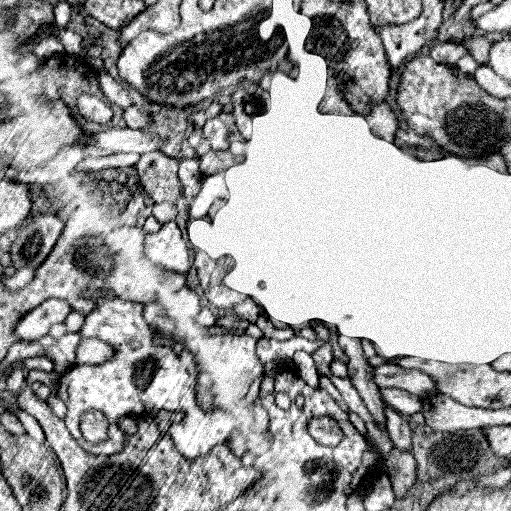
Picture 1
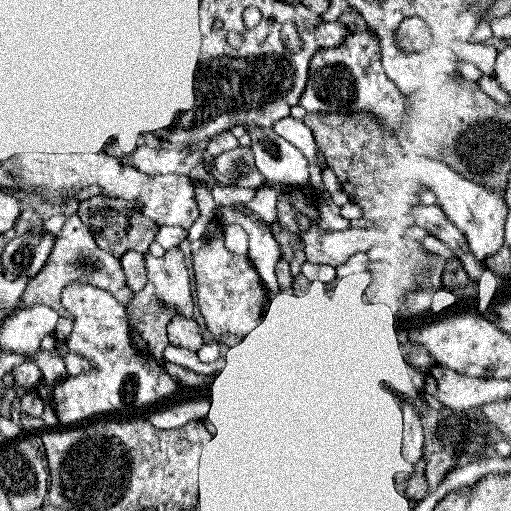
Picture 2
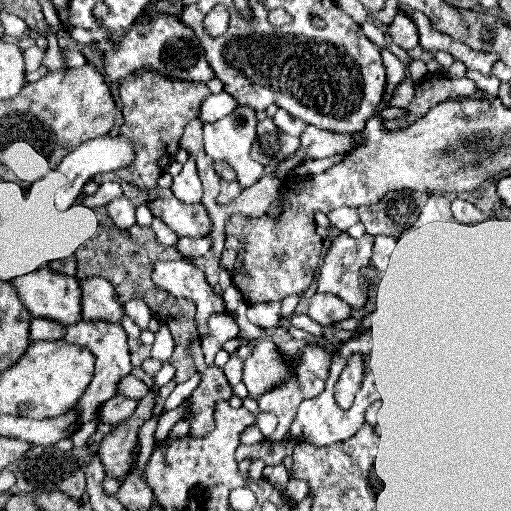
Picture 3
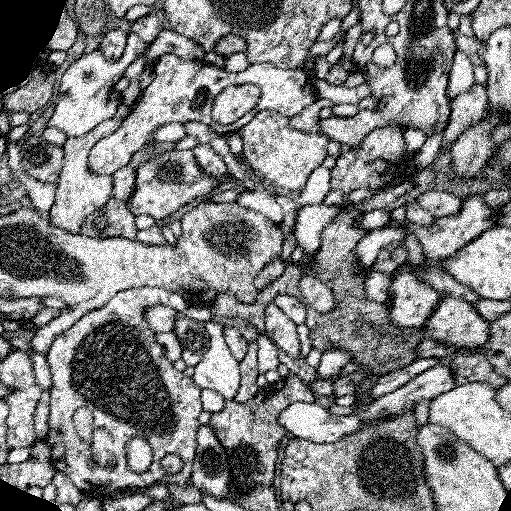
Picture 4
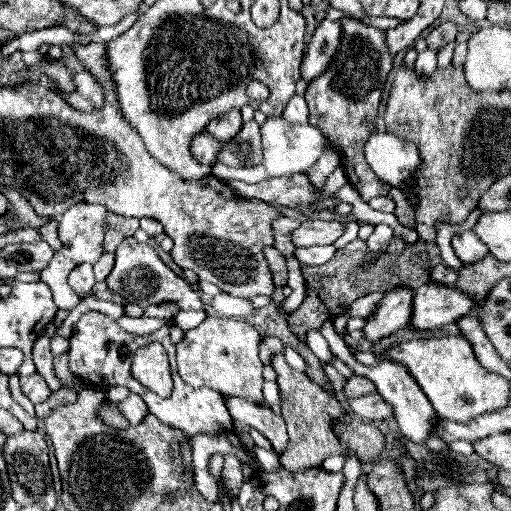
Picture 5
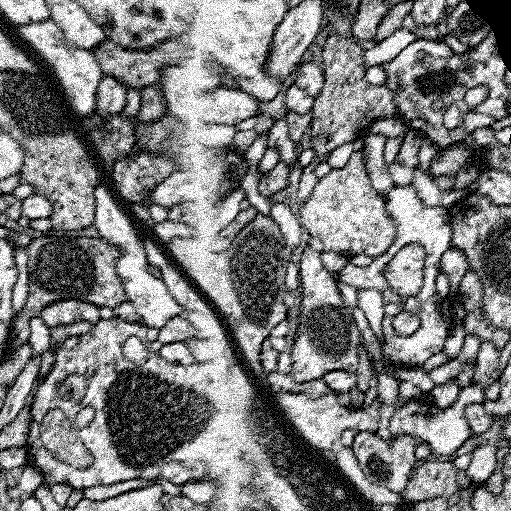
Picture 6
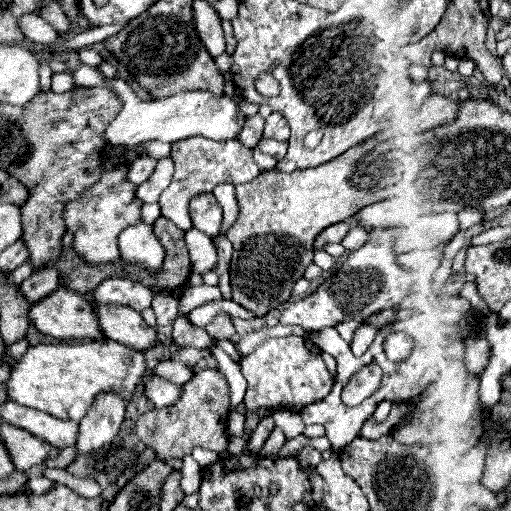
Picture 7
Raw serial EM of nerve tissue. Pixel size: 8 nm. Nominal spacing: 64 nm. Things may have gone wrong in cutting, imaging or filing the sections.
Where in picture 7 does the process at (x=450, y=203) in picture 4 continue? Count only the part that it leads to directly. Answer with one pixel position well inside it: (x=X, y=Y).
(x=161, y=393)

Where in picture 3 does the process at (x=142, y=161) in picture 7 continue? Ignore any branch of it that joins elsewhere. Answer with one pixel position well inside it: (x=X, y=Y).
(x=109, y=191)

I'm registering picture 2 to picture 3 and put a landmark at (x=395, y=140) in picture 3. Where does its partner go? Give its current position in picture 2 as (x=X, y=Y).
(x=116, y=158)

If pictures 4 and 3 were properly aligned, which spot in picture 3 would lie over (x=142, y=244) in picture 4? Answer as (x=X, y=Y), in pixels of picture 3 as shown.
(x=352, y=208)

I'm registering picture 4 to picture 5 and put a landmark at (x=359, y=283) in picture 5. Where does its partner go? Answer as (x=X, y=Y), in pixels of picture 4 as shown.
(x=351, y=305)

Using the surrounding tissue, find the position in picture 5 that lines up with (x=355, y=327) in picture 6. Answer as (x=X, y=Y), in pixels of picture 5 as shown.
(x=129, y=303)

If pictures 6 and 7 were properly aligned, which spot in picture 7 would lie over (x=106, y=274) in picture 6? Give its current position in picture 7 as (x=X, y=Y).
(x=187, y=83)

